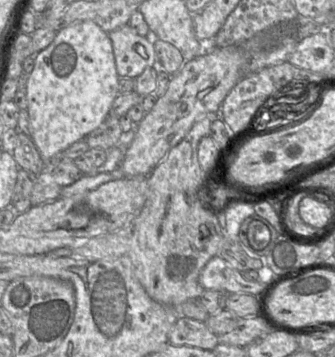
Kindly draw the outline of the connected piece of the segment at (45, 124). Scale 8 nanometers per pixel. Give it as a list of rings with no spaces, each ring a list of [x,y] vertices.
[[[82,21],[61,29],[53,42],[36,55],[26,83],[27,112],[30,137],[46,164],[105,121],[119,95],[119,80],[109,35],[93,21]]]

